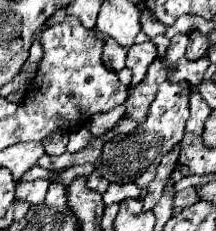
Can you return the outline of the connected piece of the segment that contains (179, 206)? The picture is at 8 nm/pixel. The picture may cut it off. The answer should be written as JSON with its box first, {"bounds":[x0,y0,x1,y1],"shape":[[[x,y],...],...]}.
{"bounds":[172,187,200,215],"shape":[[[188,187],[188,189],[180,191],[180,193],[176,193],[174,203],[172,203],[172,213],[174,213],[174,215],[178,215],[182,209],[186,209],[186,207],[194,205],[198,199],[200,199],[200,197],[198,197],[198,193],[196,193],[196,189],[194,189],[194,187]]]}

